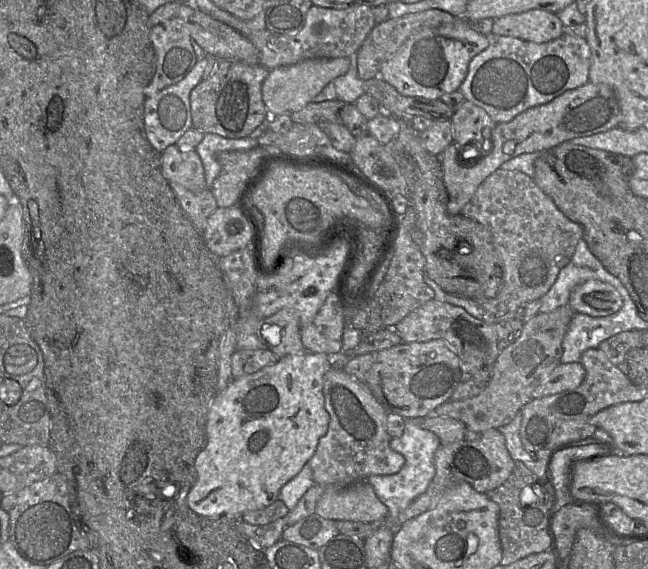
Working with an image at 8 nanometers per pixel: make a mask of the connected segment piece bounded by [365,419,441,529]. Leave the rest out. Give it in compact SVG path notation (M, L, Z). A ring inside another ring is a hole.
M406 419L402 436L390 439L390 448L405 458L405 464L400 471L392 475L371 475L365 480L374 488L380 501L387 506L388 516L382 523L392 529L397 528L398 515L426 491L435 476L434 454L441 442L436 434L420 426L420 420Z

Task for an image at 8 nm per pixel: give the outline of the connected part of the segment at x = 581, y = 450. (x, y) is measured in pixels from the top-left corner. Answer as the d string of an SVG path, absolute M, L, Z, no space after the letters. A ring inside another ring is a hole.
M593 443L583 446L563 446L553 453L547 468L547 479L555 491L555 504L553 513L556 514L563 506L571 503L583 504L576 501L567 486L567 478L572 466L580 460L593 459L611 453L611 447L604 443Z

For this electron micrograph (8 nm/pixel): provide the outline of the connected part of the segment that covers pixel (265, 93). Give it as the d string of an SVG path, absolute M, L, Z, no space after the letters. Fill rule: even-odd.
M349 58L307 59L294 65L271 69L262 83L262 100L271 116L301 110L312 102L323 88L335 78L347 73Z

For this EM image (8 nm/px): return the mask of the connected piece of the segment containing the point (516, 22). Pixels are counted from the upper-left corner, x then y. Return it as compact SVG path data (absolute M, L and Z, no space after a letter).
M528 10L495 19L491 34L545 43L560 37L563 34L562 27L556 13Z

